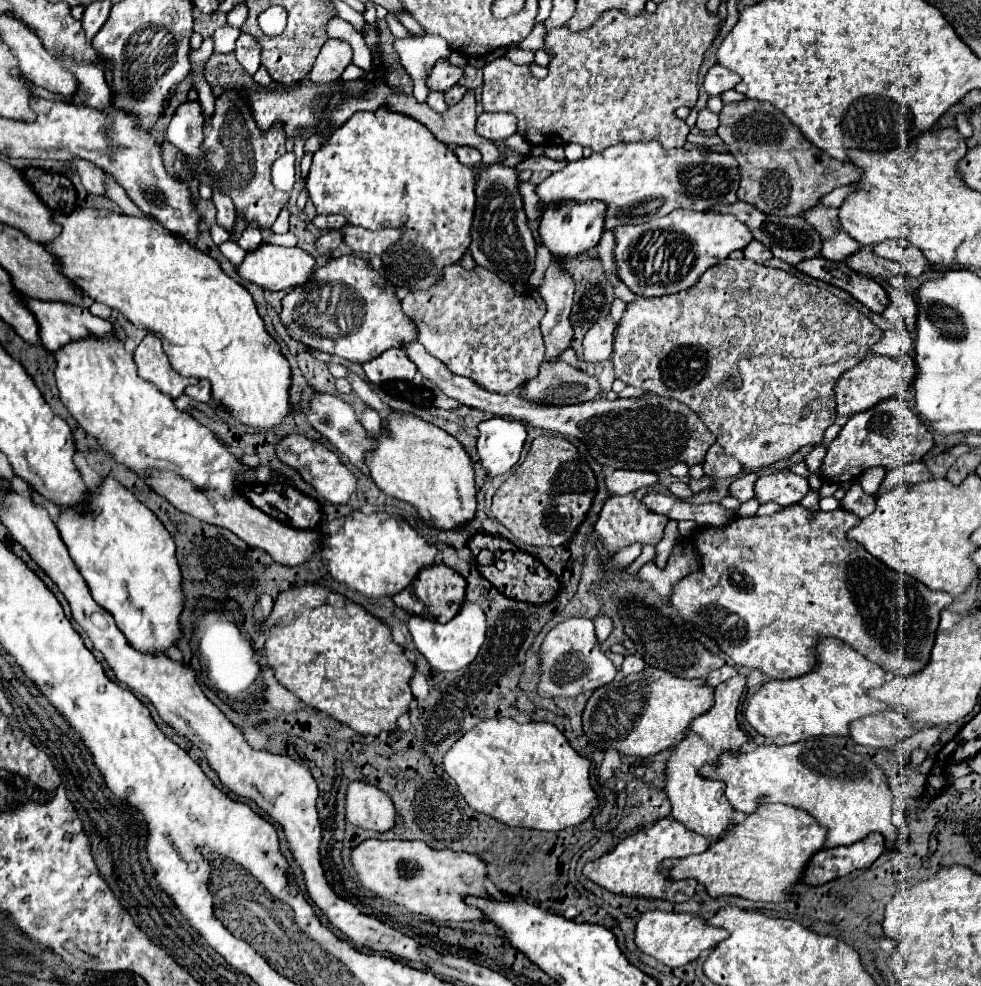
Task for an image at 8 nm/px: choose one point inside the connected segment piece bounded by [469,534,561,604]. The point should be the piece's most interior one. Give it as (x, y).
(516, 574)

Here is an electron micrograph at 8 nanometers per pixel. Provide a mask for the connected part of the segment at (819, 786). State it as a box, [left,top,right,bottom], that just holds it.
[699,740,897,848]

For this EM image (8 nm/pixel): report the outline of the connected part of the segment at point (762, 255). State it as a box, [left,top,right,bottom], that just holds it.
[743,240,773,262]

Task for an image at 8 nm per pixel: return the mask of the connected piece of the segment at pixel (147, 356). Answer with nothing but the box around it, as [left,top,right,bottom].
[135,334,195,398]

